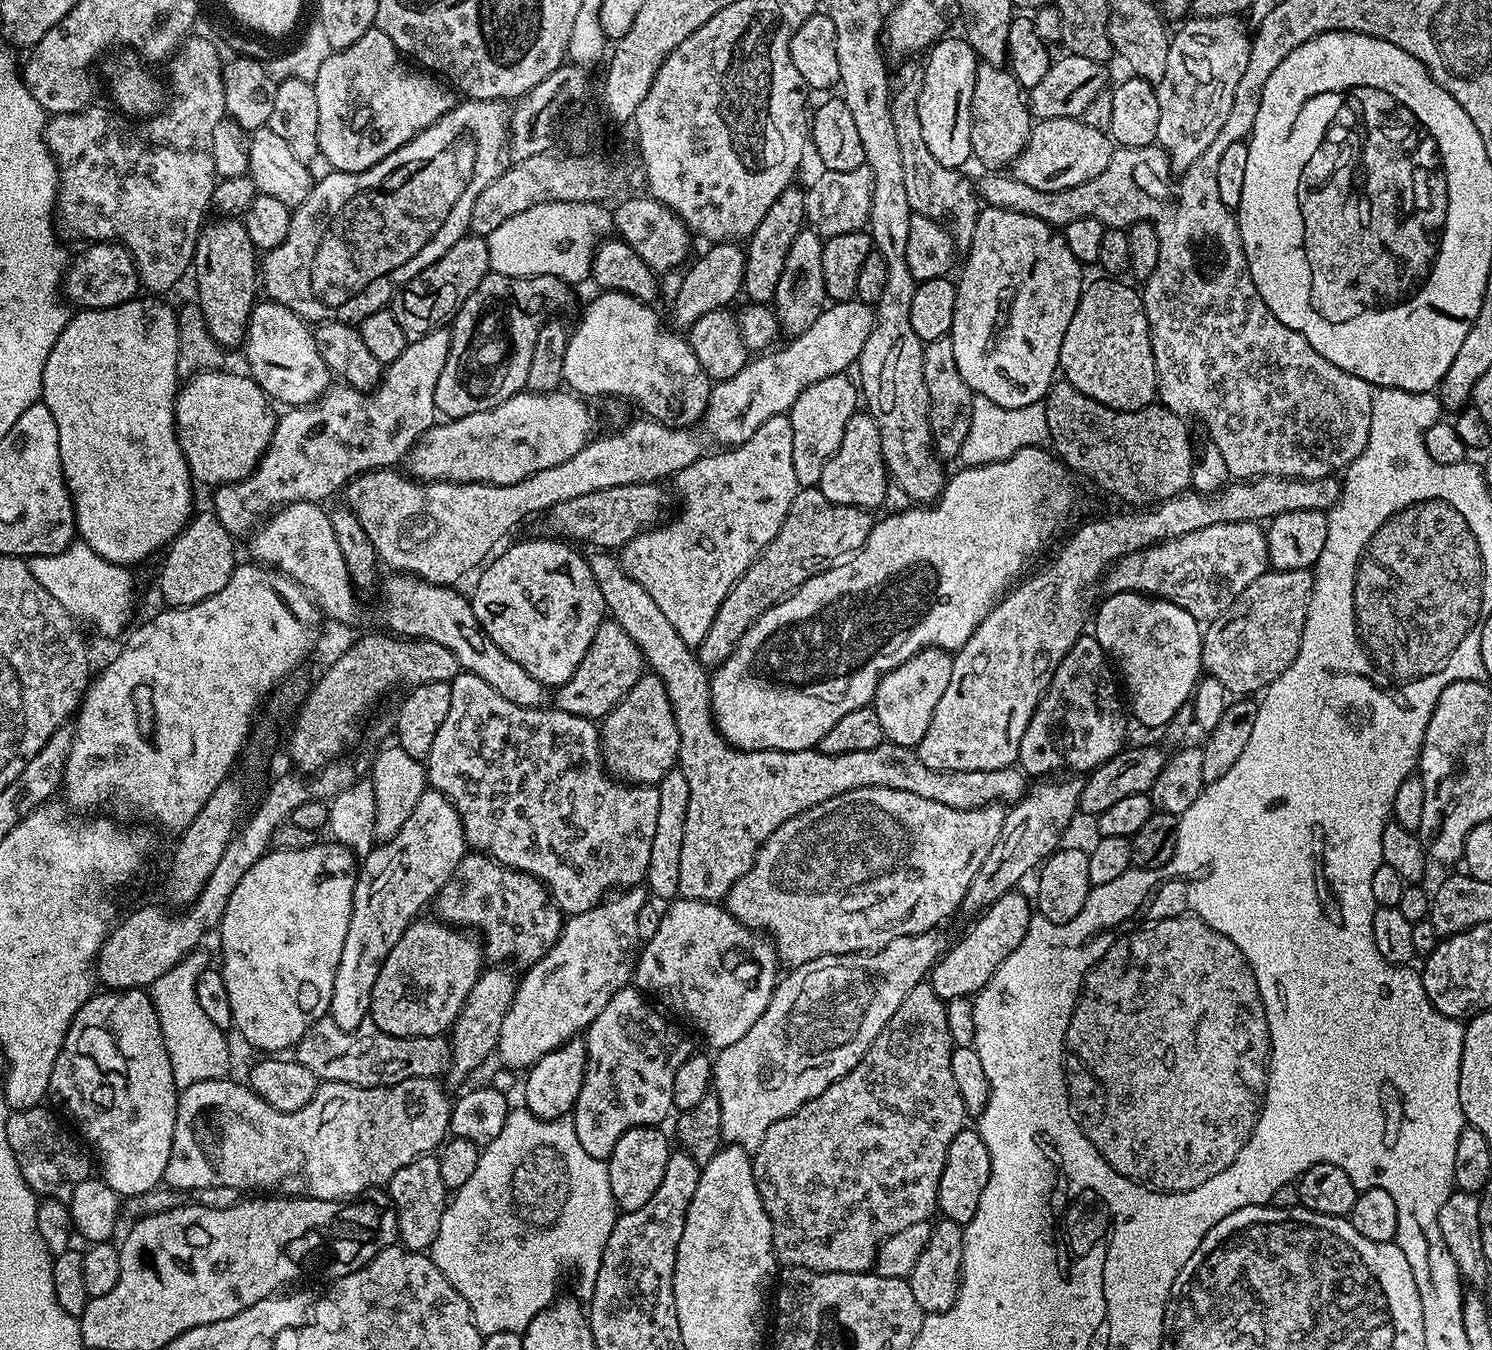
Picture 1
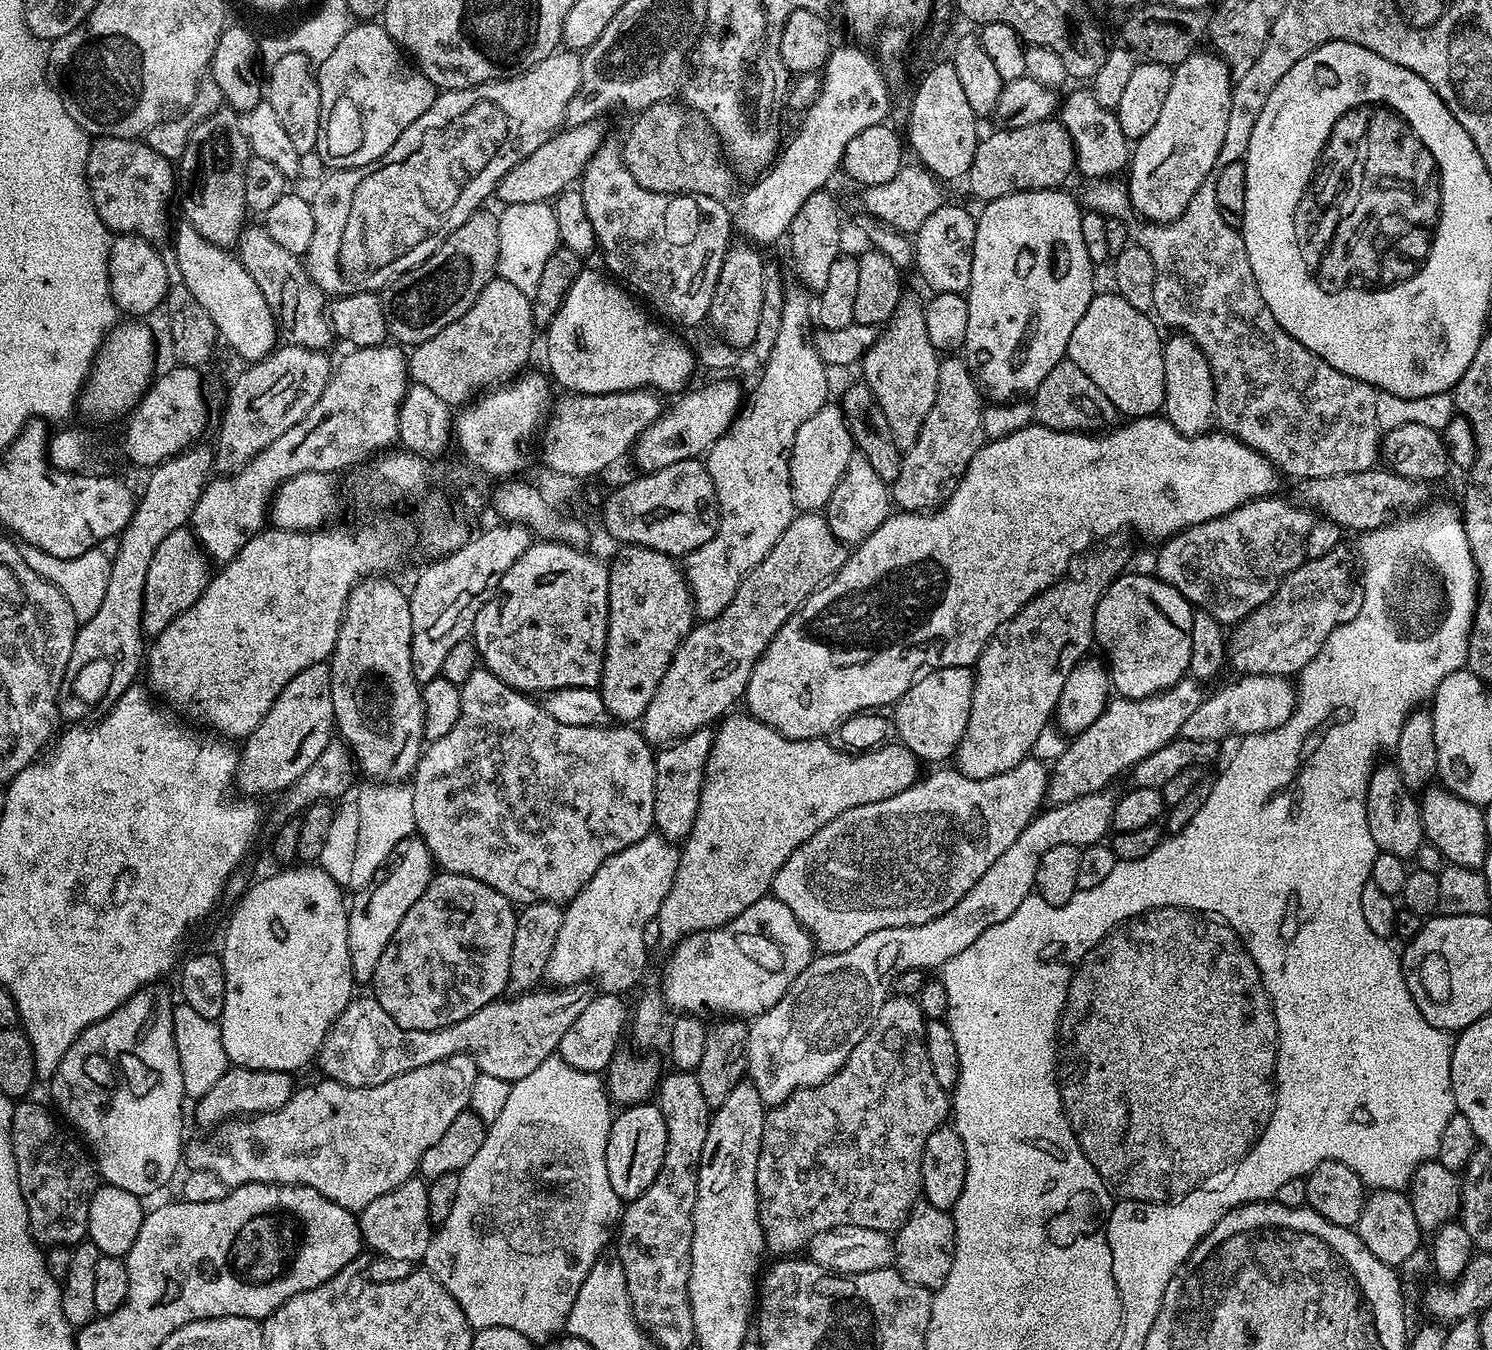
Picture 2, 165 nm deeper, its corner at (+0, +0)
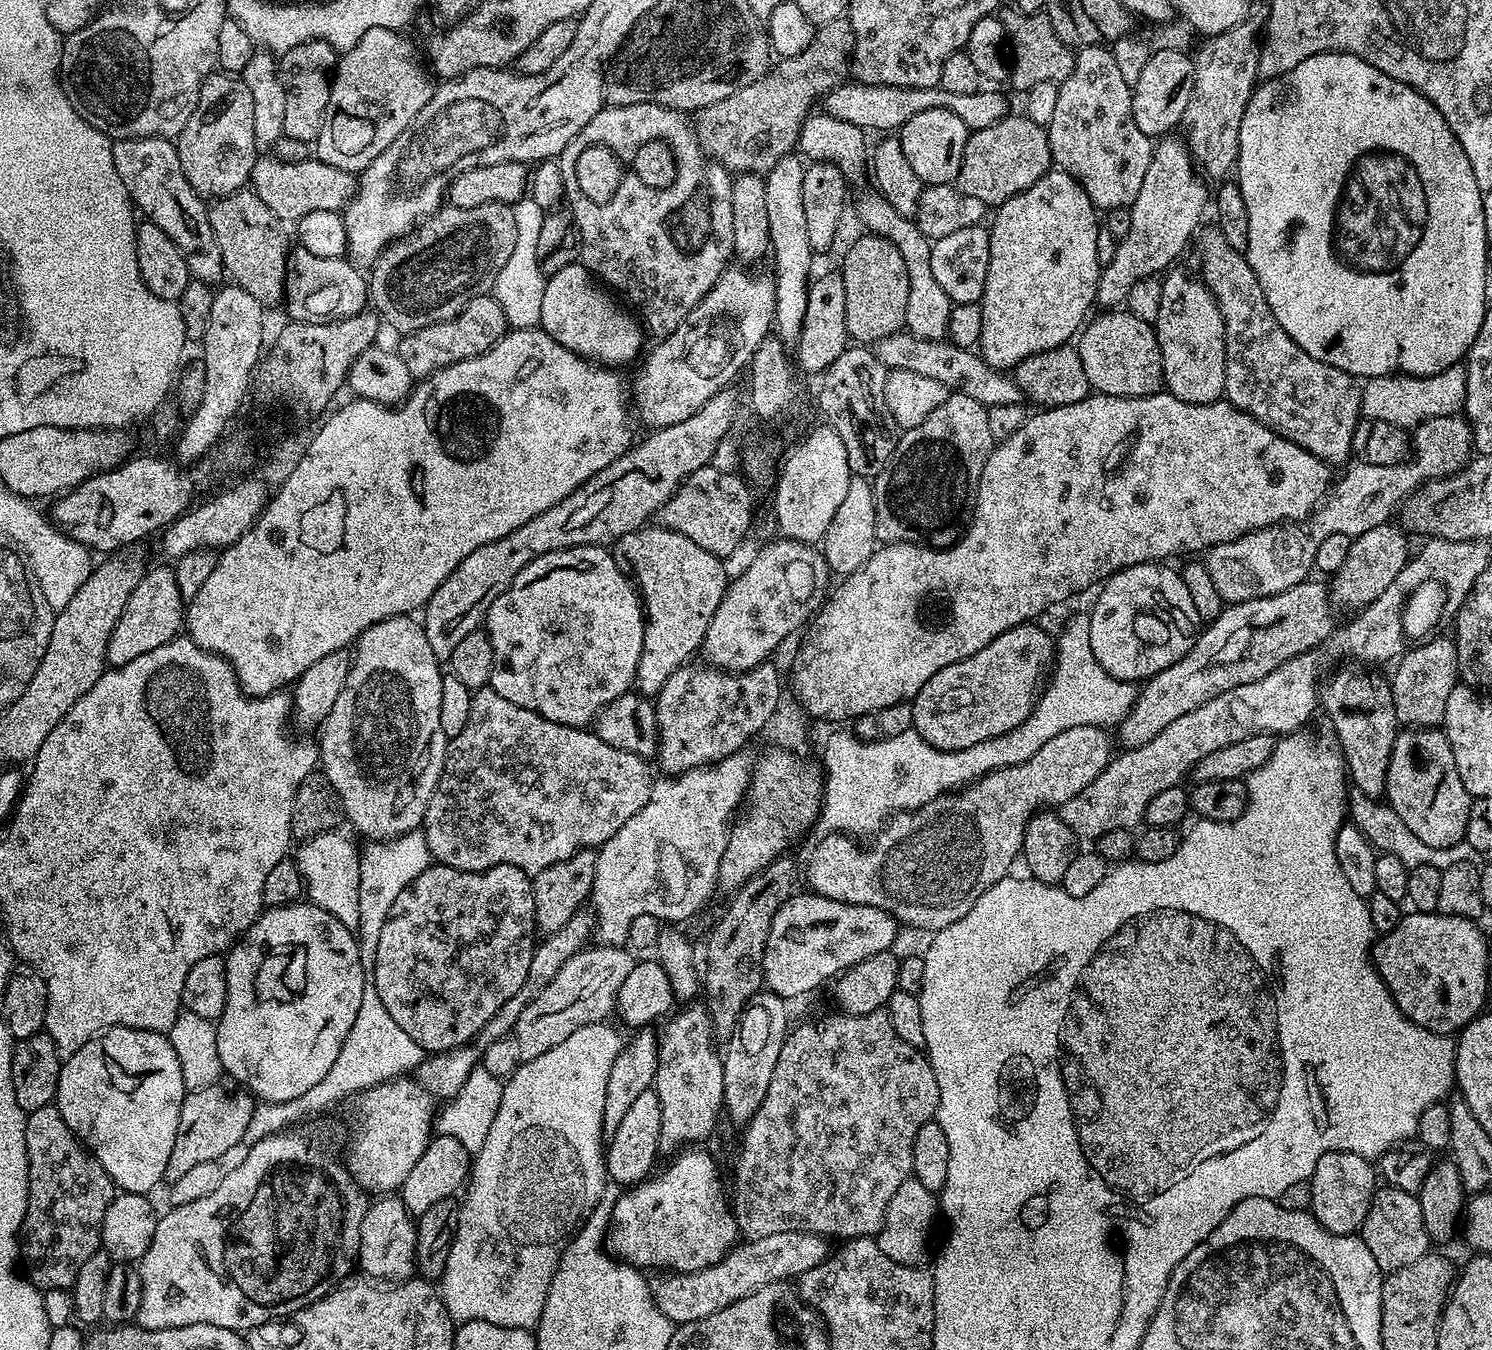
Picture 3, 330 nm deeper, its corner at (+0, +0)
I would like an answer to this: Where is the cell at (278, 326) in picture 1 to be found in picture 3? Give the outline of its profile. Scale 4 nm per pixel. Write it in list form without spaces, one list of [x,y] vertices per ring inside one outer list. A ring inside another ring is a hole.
[[[166,136],[118,140],[112,145],[112,153],[114,170],[118,170],[118,178],[122,178],[122,186],[126,186],[139,215],[169,235],[170,242],[182,250],[189,273],[195,279],[209,286],[219,285],[226,273],[214,230],[210,230],[209,205],[190,186],[186,174],[182,174],[175,143]]]

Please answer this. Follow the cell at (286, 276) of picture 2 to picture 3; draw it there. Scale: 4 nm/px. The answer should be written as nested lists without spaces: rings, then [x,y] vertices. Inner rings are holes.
[[[251,190],[231,192],[229,196],[219,197],[209,207],[210,230],[214,230],[214,238],[218,242],[218,250],[222,254],[225,273],[234,278],[235,283],[265,306],[280,304],[284,299],[284,279],[288,273],[290,255],[290,232],[285,221],[279,220]]]

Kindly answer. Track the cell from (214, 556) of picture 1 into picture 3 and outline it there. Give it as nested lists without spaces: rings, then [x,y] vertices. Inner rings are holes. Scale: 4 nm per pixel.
[[[149,567],[138,586],[134,586],[134,594],[130,594],[130,602],[126,602],[126,610],[122,610],[114,634],[110,634],[108,664],[121,668],[126,662],[134,662],[134,658],[142,658],[142,654],[150,654],[150,650],[158,650],[158,646],[166,646],[166,642],[181,635],[185,624],[186,602],[178,588],[175,571],[171,567]]]

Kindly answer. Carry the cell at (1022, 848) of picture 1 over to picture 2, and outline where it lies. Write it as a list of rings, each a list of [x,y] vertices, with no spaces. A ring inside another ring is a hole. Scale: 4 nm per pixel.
[[[1185,678],[1172,688],[1146,698],[1109,699],[1102,714],[1098,714],[1086,730],[1075,733],[1068,740],[1068,748],[1051,765],[1047,803],[1065,804],[1091,792],[1103,792],[1111,780],[1118,779],[1123,772],[1125,775],[1135,764],[1142,762],[1142,758],[1177,739],[1190,714],[1194,714],[1206,698],[1206,692],[1200,688],[1203,688],[1201,681]]]

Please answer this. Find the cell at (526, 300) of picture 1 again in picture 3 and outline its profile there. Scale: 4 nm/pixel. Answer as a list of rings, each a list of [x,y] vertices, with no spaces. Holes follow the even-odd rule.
[[[495,295],[479,296],[454,318],[446,322],[434,322],[434,326],[422,326],[422,330],[401,335],[398,351],[402,362],[406,362],[406,370],[410,370],[414,378],[423,378],[434,375],[446,366],[454,366],[466,358],[489,352],[509,328],[508,319],[504,316],[502,306],[496,301]]]

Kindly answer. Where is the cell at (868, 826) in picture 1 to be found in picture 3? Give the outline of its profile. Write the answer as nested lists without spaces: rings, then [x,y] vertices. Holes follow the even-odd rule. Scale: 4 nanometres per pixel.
[[[1074,726],[1074,730],[1066,730],[1062,734],[1058,734],[1058,738],[1050,738],[1050,742],[1046,742],[1046,746],[1042,746],[1042,750],[1038,750],[1038,754],[1034,754],[1034,758],[1026,758],[1026,762],[1018,762],[1018,766],[999,768],[997,772],[987,772],[979,780],[945,792],[944,795],[926,802],[912,812],[898,812],[885,823],[875,836],[871,837],[869,844],[872,845],[869,848],[859,848],[856,845],[859,843],[855,839],[844,834],[825,835],[824,841],[813,850],[812,857],[808,860],[808,884],[812,887],[809,889],[815,895],[825,896],[834,902],[872,906],[890,914],[901,925],[909,924],[912,928],[925,928],[926,931],[933,932],[933,934],[939,933],[946,926],[958,922],[958,918],[962,918],[962,914],[966,914],[966,910],[970,910],[970,906],[974,906],[974,902],[978,902],[978,898],[982,898],[982,894],[986,894],[986,890],[990,890],[990,886],[994,886],[994,882],[1003,880],[1013,871],[1012,863],[1015,860],[1017,863],[1018,857],[1021,855],[1024,847],[1024,831],[1033,812],[1043,809],[1045,806],[1064,804],[1070,798],[1074,798],[1074,794],[1082,794],[1082,790],[1086,790],[1086,786],[1090,786],[1090,782],[1094,782],[1094,778],[1098,778],[1098,774],[1102,774],[1102,770],[1114,755],[1112,740],[1104,732],[1107,731],[1101,726]]]

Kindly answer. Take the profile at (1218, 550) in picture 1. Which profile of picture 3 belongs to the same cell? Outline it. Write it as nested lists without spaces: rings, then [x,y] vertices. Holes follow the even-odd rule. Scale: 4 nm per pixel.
[[[1460,414],[1435,416],[1422,422],[1411,433],[1410,455],[1400,463],[1370,466],[1356,462],[1353,468],[1345,467],[1344,477],[1335,481],[1330,495],[1309,519],[1271,524],[1230,542],[1222,542],[1207,549],[1202,563],[1206,570],[1210,570],[1210,578],[1218,594],[1228,604],[1285,592],[1309,579],[1316,567],[1318,546],[1322,546],[1323,540],[1330,538],[1330,534],[1346,534],[1355,538],[1366,534],[1366,530],[1374,530],[1374,526],[1389,523],[1397,515],[1400,505],[1423,484],[1441,480],[1443,476],[1453,476],[1468,467],[1473,456],[1472,425],[1467,419]]]

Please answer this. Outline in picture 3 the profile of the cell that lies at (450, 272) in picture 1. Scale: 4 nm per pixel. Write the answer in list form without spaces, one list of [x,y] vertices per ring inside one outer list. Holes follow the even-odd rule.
[[[486,202],[486,206],[473,208],[441,207],[407,236],[393,240],[381,256],[371,261],[372,276],[370,272],[367,277],[371,307],[396,334],[422,330],[422,326],[434,326],[434,322],[446,322],[474,298],[489,295],[495,289],[502,266],[506,266],[506,262],[510,262],[510,254],[514,254],[514,242],[518,242],[518,226],[514,222],[511,204]]]

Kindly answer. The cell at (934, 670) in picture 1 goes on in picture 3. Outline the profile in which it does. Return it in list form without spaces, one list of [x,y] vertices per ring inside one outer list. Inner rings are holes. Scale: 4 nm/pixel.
[[[1029,622],[1014,626],[1006,634],[998,634],[998,638],[994,638],[986,646],[982,646],[982,650],[978,650],[978,654],[970,654],[970,658],[962,658],[958,662],[938,670],[938,674],[934,674],[934,678],[930,678],[930,682],[926,682],[926,686],[922,686],[922,690],[918,690],[918,694],[910,701],[912,705],[912,727],[916,733],[926,742],[930,742],[930,746],[934,746],[938,750],[966,750],[966,746],[978,746],[978,742],[986,742],[990,738],[998,738],[1002,734],[1014,730],[1022,722],[1026,722],[1026,718],[1032,713],[1032,708],[1036,705],[1038,699],[1038,689],[1042,684],[1040,675],[1043,674],[1044,667],[1047,664],[1049,667],[1054,660],[1053,637],[1051,635],[1048,637],[1038,625],[1039,623]]]

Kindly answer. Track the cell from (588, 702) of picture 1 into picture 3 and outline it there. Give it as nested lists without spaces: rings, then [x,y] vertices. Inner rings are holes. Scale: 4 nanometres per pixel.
[[[645,526],[630,534],[622,534],[622,538],[616,540],[614,552],[629,569],[632,567],[636,571],[634,580],[638,585],[638,595],[646,617],[642,658],[638,658],[634,688],[640,695],[654,698],[662,690],[662,686],[666,686],[666,678],[689,663],[695,657],[692,656],[695,652],[697,655],[701,651],[706,630],[714,618],[714,610],[718,610],[724,591],[728,589],[730,575],[724,569],[725,561],[721,557],[710,554],[710,550],[702,550],[702,546],[698,546],[698,542],[690,542],[686,534],[678,534],[659,526]]]

